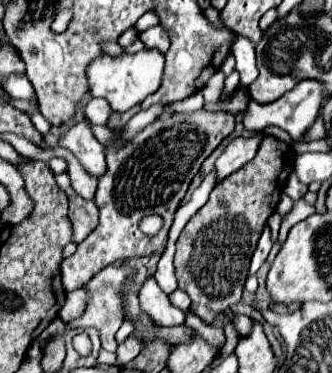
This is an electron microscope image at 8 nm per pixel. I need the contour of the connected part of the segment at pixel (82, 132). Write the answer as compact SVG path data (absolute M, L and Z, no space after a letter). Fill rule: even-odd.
M80 121L78 125L62 133L58 145L68 149L92 177L100 177L106 171L104 147L92 135L88 121Z

